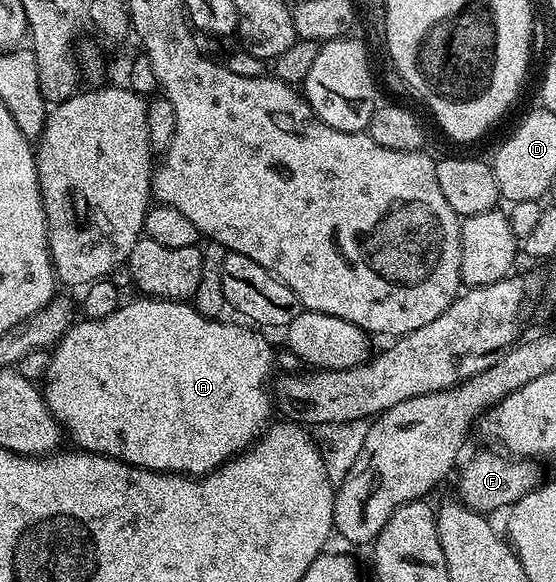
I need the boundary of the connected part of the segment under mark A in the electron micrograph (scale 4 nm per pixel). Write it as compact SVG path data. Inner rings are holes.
M146 295L136 298L136 301L131 301L128 305L127 302L120 304L119 309L113 311L113 315L105 315L105 319L80 320L64 333L50 354L52 357L47 365L47 382L41 385L45 407L63 426L66 436L70 440L72 437L79 444L76 446L80 450L100 453L103 457L112 457L139 469L152 469L155 473L181 473L194 478L202 477L204 473L212 473L214 469L230 461L236 453L243 452L272 420L273 397L269 392L269 382L273 377L271 364L274 363L275 357L271 354L271 345L261 334L254 333L259 332L254 328L246 324L234 325L233 322L227 321L228 319L201 315L194 304L187 301L165 301L161 297Z

